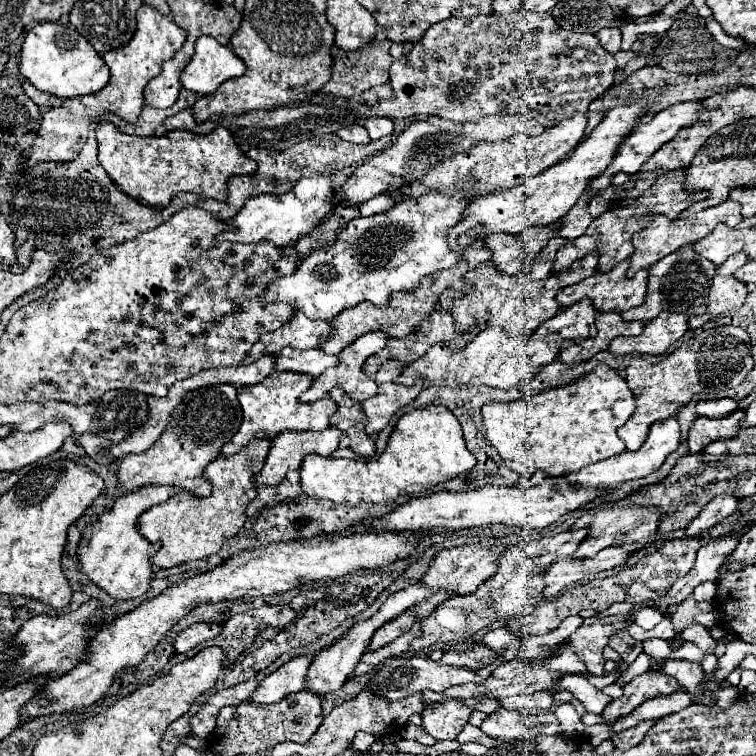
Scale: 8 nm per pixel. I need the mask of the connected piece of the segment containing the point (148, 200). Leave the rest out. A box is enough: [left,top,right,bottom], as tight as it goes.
[97,125,257,207]

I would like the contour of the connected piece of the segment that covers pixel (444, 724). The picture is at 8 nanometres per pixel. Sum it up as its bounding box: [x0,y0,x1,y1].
[421,699,473,741]

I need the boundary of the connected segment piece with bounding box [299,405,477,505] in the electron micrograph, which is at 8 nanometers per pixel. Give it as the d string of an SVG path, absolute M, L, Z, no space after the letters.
M429 405L405 413L389 435L383 455L371 459L361 469L361 461L307 455L301 463L301 489L309 497L335 503L381 503L387 505L401 495L417 495L455 475L471 471L477 459L465 447L457 417L443 405Z

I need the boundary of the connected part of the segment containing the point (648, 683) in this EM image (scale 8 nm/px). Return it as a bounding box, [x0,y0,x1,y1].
[603,670,681,719]

